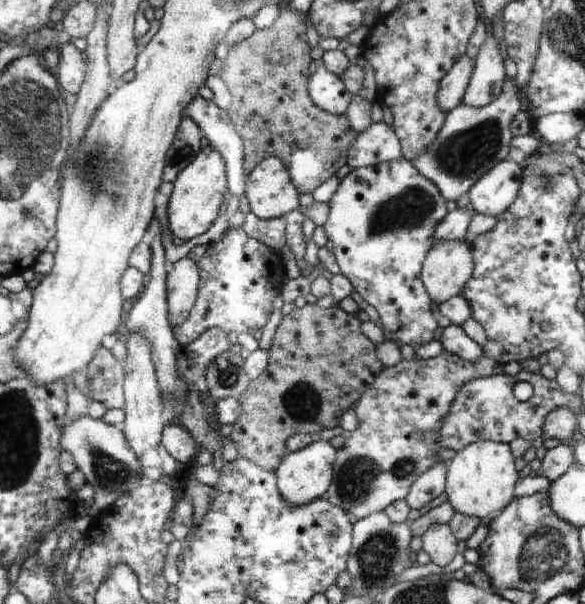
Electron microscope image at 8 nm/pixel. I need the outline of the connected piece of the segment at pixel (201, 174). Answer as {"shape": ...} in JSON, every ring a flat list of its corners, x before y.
{"shape":[[208,144,208,148,204,148,200,152,200,156,178,176,178,180,174,182,174,194,172,194,172,202,170,202,170,214,168,214,168,230,172,232,172,236,186,240,192,240,196,236,202,236,204,232,208,232,212,228,212,224,216,222,218,214,222,212,222,202,226,202,226,194,228,194,228,172,226,172,226,162,224,158]]}

